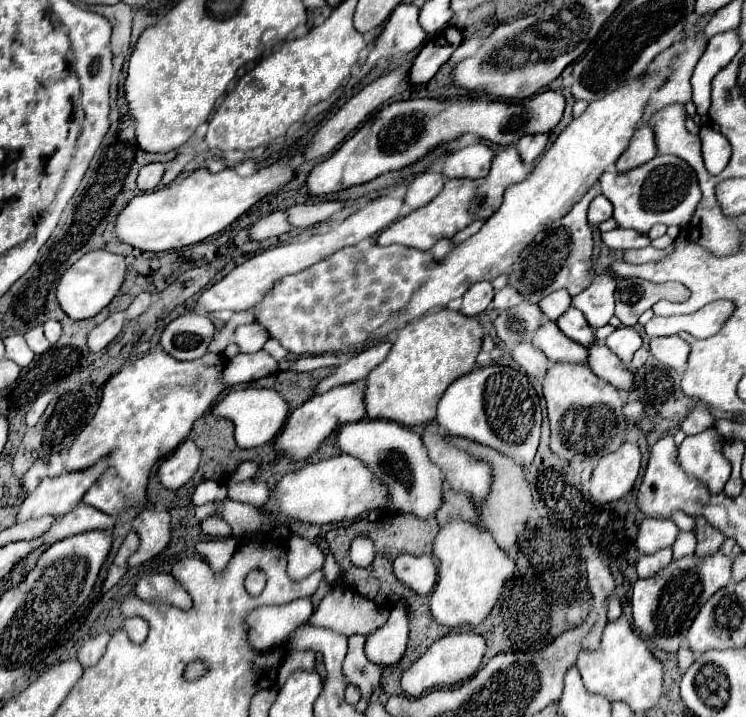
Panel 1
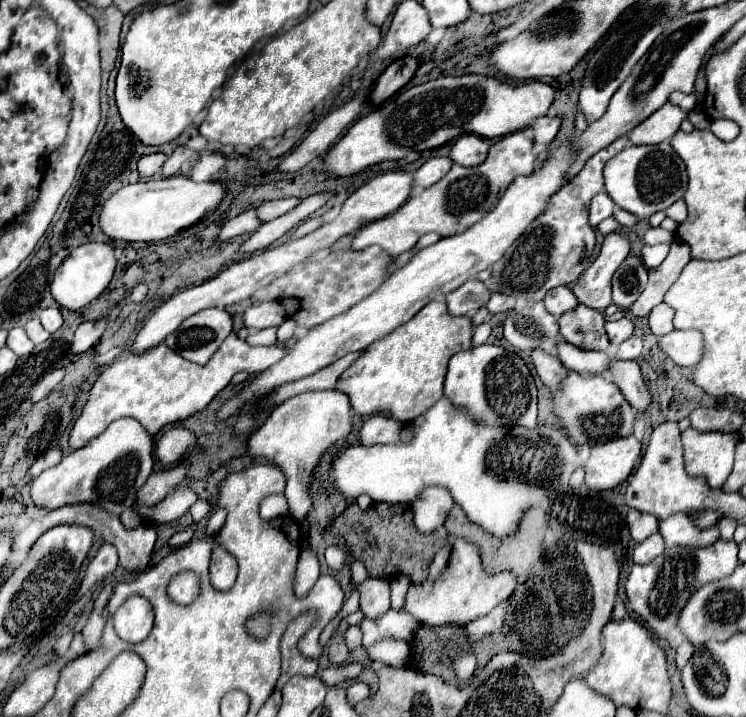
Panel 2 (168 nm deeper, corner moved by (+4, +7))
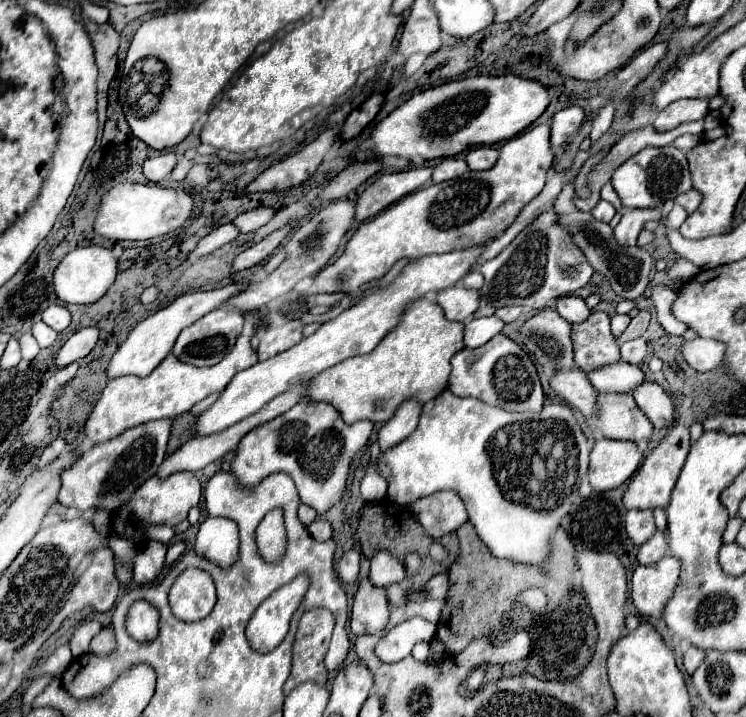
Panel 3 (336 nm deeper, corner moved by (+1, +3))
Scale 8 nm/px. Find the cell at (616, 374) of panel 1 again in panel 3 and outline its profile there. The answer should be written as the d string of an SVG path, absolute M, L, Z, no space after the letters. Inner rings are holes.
M642 382L634 388L634 400L640 406L640 410L648 416L648 420L654 424L654 428L666 428L672 424L674 418L674 404L670 396L658 386L656 382Z

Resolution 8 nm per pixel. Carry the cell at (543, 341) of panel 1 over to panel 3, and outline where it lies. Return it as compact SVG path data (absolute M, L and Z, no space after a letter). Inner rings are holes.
M626 362L594 368L586 372L586 376L598 392L632 392L634 386L646 380L638 366L628 366Z

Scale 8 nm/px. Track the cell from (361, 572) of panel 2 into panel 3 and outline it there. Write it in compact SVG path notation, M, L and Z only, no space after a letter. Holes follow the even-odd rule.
M393 584L386 587L386 594L389 603L394 606L401 606L409 601L408 596L406 596L406 590L404 590L399 584Z

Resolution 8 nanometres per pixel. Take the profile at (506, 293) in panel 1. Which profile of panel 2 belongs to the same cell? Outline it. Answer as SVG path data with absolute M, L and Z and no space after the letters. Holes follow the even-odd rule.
M493 294L487 302L487 310L489 314L501 314L501 312L509 312L515 306L515 298L513 296L505 296L505 294Z

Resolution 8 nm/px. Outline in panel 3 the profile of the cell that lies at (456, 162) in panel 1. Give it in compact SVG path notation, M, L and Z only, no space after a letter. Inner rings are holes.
M474 146L464 156L470 170L488 170L494 166L496 158L498 158L498 152L492 146Z

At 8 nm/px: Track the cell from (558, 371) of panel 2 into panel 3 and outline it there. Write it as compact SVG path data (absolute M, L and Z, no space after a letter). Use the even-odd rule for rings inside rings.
M580 368L554 372L550 378L550 388L556 396L560 396L566 404L580 410L586 418L590 418L594 414L596 390L590 388L590 382Z

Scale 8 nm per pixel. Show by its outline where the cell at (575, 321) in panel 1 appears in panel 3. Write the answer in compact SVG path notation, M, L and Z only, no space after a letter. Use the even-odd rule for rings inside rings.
M592 312L586 322L574 324L572 340L574 362L584 372L620 360L620 348L610 332L610 316L606 312Z

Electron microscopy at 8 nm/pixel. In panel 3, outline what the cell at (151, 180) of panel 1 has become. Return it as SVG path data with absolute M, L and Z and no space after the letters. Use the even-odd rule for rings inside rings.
M162 154L158 158L148 158L144 162L144 176L148 180L152 180L152 182L160 182L172 172L174 164L176 164L176 156L174 154Z

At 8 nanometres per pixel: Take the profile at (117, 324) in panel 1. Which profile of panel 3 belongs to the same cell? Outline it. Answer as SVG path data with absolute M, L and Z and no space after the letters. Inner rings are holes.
M82 328L78 330L74 336L68 338L68 342L62 346L62 350L56 356L56 366L64 368L84 356L90 354L90 350L94 348L94 344L98 342L98 328Z

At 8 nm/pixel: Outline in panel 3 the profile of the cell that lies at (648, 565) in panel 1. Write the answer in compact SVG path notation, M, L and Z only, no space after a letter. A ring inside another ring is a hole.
M656 532L646 544L640 546L638 550L638 562L644 566L656 564L660 558L664 558L664 554L668 552L668 544L666 544L666 534L664 532Z

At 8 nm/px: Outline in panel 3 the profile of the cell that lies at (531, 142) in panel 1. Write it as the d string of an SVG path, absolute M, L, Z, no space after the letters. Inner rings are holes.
M570 106L556 112L550 122L552 146L562 146L582 126L582 120L584 120L584 110L578 106Z

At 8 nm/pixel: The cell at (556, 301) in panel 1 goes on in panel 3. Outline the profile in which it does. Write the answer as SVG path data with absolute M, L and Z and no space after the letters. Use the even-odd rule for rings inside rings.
M570 294L570 296L556 300L556 312L570 324L576 324L576 322L584 322L584 318L588 318L590 308L584 304L584 300L580 296Z

